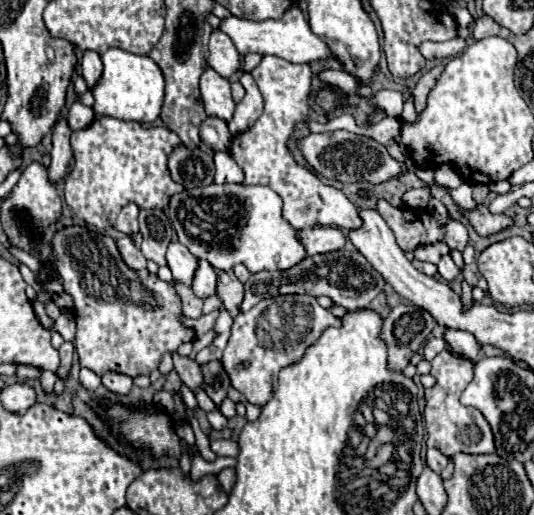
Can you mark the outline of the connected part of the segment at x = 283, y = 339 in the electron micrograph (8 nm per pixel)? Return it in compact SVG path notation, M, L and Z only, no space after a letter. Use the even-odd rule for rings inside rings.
M280 295L260 301L246 313L240 311L234 317L232 335L222 355L222 365L232 387L246 397L246 403L264 407L272 397L278 371L300 359L300 355L304 355L304 347L312 345L320 337L320 331L330 325L338 327L340 319L320 307L312 295ZM260 319L268 319L268 325Z

